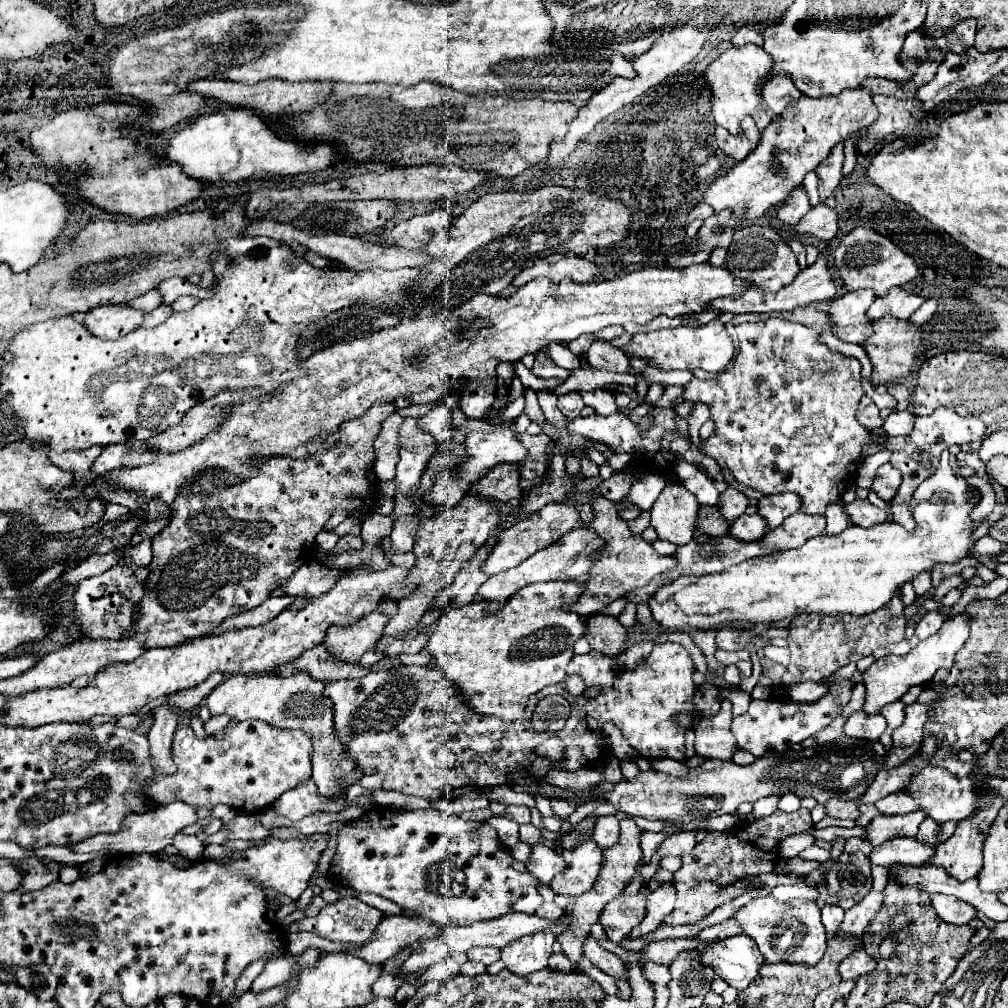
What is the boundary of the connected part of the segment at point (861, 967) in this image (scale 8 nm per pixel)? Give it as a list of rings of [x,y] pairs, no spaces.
[[[856,950],[840,962],[838,970],[840,970],[842,980],[856,980],[858,976],[868,974],[872,970],[872,966],[876,966],[876,962],[864,950]]]

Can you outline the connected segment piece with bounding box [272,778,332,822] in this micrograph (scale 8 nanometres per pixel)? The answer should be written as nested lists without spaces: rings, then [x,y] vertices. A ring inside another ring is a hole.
[[[312,778],[306,784],[300,784],[300,788],[294,788],[290,792],[284,792],[280,800],[276,800],[276,806],[272,806],[280,816],[286,816],[290,820],[302,820],[304,816],[312,812],[330,812],[330,802],[320,800],[316,796],[316,786]]]

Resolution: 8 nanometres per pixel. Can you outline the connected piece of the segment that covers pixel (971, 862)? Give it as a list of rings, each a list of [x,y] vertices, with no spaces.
[[[996,796],[996,798],[986,798],[986,800],[982,797],[982,799],[984,804],[982,804],[980,808],[976,808],[976,812],[974,812],[972,816],[960,820],[958,826],[956,826],[954,836],[952,836],[950,840],[946,840],[944,844],[940,844],[940,846],[936,848],[936,854],[932,856],[932,864],[946,868],[946,872],[948,872],[950,876],[954,876],[956,880],[960,880],[960,882],[978,876],[978,872],[980,872],[980,868],[982,868],[982,850],[984,850],[986,834],[988,834],[988,830],[990,830],[990,826],[992,826],[992,822],[994,822],[994,818],[998,816],[998,810],[1004,806],[1004,800],[1002,800],[1000,796]]]

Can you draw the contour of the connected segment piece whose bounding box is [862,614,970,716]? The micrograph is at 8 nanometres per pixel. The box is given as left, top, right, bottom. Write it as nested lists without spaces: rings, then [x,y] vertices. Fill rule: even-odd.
[[[964,614],[954,616],[952,620],[946,620],[940,628],[940,632],[936,632],[934,636],[930,636],[928,640],[922,640],[916,648],[912,648],[908,652],[908,656],[884,656],[880,660],[876,660],[868,670],[862,672],[862,684],[866,686],[866,700],[864,700],[864,712],[868,716],[880,714],[880,710],[890,704],[900,700],[912,686],[922,686],[926,682],[932,680],[932,676],[940,670],[940,668],[952,668],[954,664],[954,656],[956,652],[964,646],[964,642],[968,640],[968,618]]]

